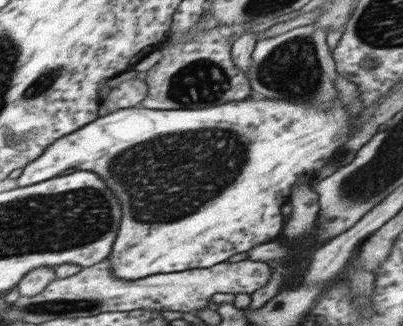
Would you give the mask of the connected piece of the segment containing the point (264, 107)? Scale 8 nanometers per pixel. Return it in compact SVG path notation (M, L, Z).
M242 100L238 104L222 104L222 106L214 106L214 108L196 108L196 110L154 110L152 108L123 108L107 114L106 118L98 118L85 127L78 129L72 136L64 136L58 139L58 144L52 143L50 152L46 152L46 156L40 156L38 160L34 160L34 164L28 164L28 168L17 178L17 187L26 188L34 184L40 184L62 175L67 175L70 168L74 170L92 170L100 174L110 188L114 188L114 192L118 192L118 196L122 196L122 208L126 208L124 212L124 220L122 220L122 232L118 234L118 244L114 246L114 256L110 256L112 264L114 264L114 276L124 278L124 280L140 280L140 278L148 278L152 274L164 274L164 272L182 272L188 268L210 268L214 264L226 261L232 254L238 252L246 252L248 248L260 244L260 242L268 242L272 236L276 236L282 228L282 216L280 216L280 206L282 202L286 202L286 190L294 186L296 180L302 179L302 170L306 176L315 176L318 168L324 164L324 160L346 140L350 139L352 128L348 128L348 124L352 122L352 118L348 116L348 112L344 108L340 108L338 100L332 108L322 110L322 108L314 108L308 104L292 104L292 102L282 102L282 100Z

